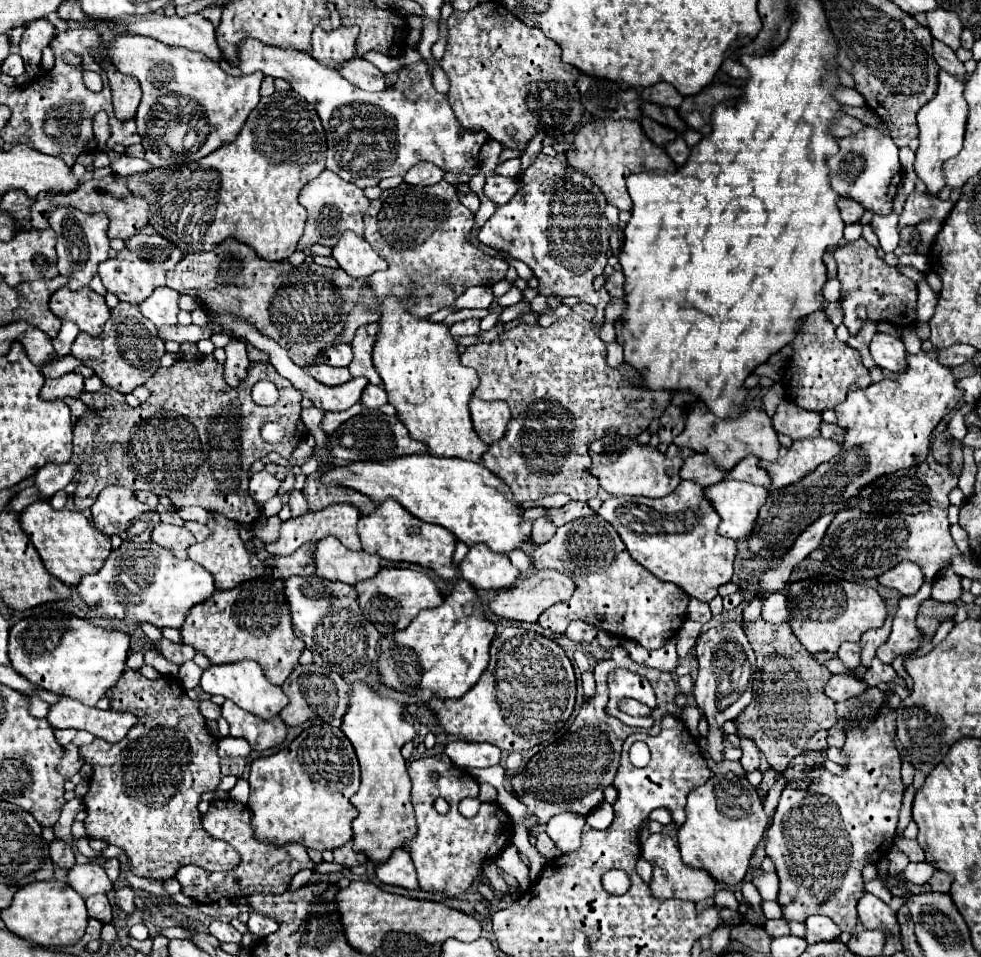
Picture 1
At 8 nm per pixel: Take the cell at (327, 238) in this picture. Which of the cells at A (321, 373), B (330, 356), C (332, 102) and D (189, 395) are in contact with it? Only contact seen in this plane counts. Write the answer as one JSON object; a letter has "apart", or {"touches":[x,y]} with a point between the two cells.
{"A":"apart","B":"apart","C":{"touches":[344,179]},"D":"apart"}

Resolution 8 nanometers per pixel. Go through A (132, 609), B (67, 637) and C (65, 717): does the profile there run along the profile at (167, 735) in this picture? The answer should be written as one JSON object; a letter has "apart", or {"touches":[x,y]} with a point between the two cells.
{"A":"apart","B":{"touches":[116,682]},"C":{"touches":[128,729]}}

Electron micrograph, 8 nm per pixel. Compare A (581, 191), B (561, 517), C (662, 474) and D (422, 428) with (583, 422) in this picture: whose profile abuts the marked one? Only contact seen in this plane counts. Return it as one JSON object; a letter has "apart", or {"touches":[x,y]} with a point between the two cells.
{"A":{"touches":[590,304]},"B":{"touches":[579,500]},"C":{"touches":[593,442]},"D":{"touches":[474,370]}}

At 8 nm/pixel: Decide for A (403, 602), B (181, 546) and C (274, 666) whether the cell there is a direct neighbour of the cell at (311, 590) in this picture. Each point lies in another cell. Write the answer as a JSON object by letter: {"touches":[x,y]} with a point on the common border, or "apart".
{"A":{"touches":[363,614]},"B":"apart","C":{"touches":[291,616]}}

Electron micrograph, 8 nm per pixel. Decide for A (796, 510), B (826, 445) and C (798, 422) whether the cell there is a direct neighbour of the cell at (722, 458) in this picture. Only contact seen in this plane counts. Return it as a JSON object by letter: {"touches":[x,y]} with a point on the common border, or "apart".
{"A":"apart","B":{"touches":[769,460]},"C":{"touches":[773,426]}}

